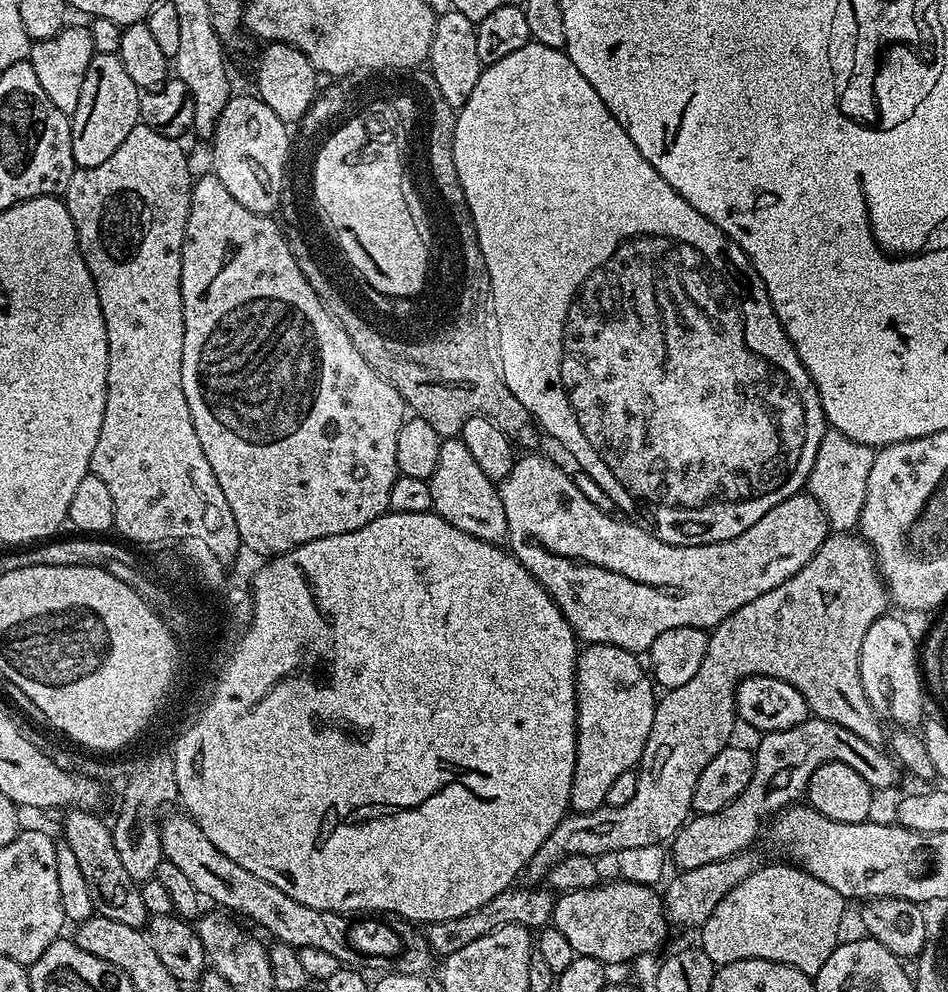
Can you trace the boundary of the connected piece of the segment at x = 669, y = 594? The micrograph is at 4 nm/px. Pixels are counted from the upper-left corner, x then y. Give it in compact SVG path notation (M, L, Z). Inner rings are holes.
M536 454L521 455L524 457L513 463L510 474L498 484L502 507L506 509L506 544L537 582L551 592L552 601L562 610L566 622L589 645L613 644L644 654L662 630L674 630L678 626L711 630L734 614L734 610L746 606L746 602L754 602L766 590L774 590L774 586L782 586L786 578L798 574L830 534L822 506L810 495L797 494L778 502L774 510L766 510L750 530L742 530L742 534L726 542L674 546L654 538L654 534L627 519L615 520L615 515L598 510L574 486L567 471L564 473L544 456L532 455Z

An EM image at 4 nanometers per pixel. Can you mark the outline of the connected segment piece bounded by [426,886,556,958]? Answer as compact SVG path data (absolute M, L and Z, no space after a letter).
M544 886L520 887L508 888L502 894L490 898L490 902L486 902L486 906L482 906L478 910L470 910L470 914L462 914L462 918L436 920L433 924L427 925L426 939L432 948L433 957L443 958L450 954L458 954L458 950L462 950L462 946L470 946L470 942L482 938L482 934L490 934L490 930L503 924L521 924L523 928L529 930L549 927L552 911L556 905L553 893Z

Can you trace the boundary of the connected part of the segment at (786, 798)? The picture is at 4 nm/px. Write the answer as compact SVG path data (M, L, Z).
M809 718L790 730L765 732L759 739L760 745L754 748L753 777L750 778L750 784L746 786L744 792L738 794L721 812L712 815L693 815L688 823L676 833L670 844L672 847L672 852L670 848L670 860L671 863L673 860L677 864L677 869L706 866L715 860L724 860L728 856L751 849L756 835L760 832L760 827L763 824L765 827L777 812L782 812L785 808L797 803L807 793L810 774L814 774L814 770L818 770L818 766L823 764L842 762L846 766L850 766L850 770L854 770L857 774L862 774L862 778L866 778L866 782L873 790L892 788L896 784L898 765L895 759L881 745L866 742L866 738L858 738L858 734L854 734L834 722Z

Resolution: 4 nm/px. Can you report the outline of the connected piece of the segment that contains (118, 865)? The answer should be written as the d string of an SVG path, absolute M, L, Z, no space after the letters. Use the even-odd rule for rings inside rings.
M72 810L64 820L63 843L74 850L78 858L78 867L82 869L82 878L86 878L86 887L96 907L95 915L114 918L114 922L123 922L126 926L143 929L148 922L148 911L142 906L142 898L137 881L126 874L122 861L118 859L118 850L114 850L112 829L88 810Z

